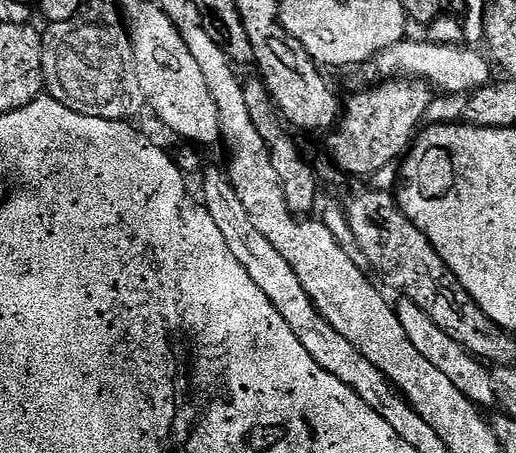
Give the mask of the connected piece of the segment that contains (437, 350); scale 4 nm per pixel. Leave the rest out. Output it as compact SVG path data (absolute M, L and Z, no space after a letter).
M407 299L399 302L395 306L395 311L404 333L407 334L416 351L432 365L436 365L436 369L440 369L440 373L444 373L444 377L448 377L448 381L452 381L452 385L456 385L456 389L460 389L460 393L464 393L479 408L487 409L486 407L490 406L493 408L496 403L494 387L491 385L489 368L483 360L448 337L414 302Z

